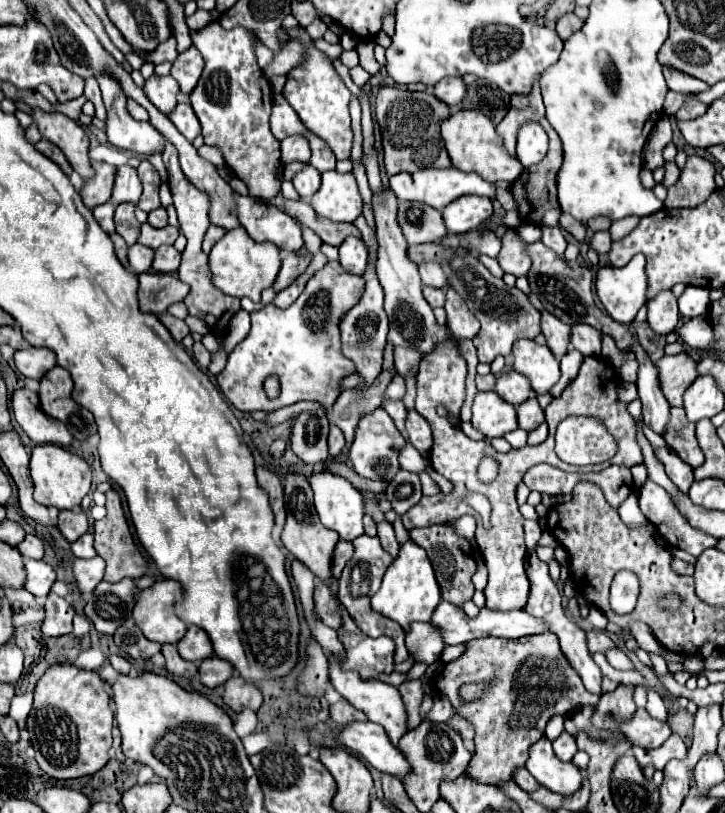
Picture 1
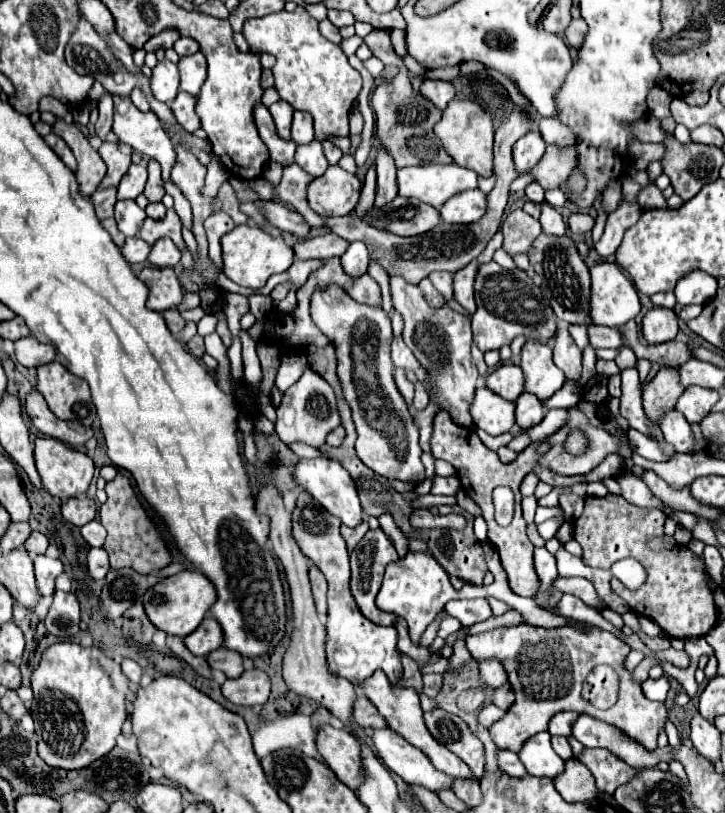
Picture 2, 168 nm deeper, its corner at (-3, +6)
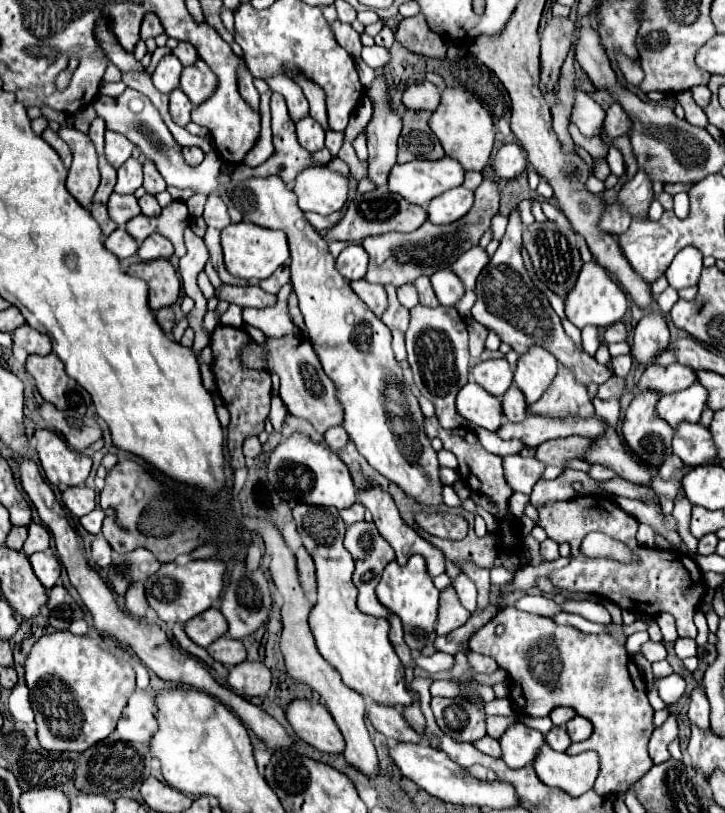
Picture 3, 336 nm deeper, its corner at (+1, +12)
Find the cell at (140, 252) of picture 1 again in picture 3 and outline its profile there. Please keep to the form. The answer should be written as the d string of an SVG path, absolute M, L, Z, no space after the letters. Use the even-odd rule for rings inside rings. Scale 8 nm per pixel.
M119 227L119 229L113 231L109 237L105 237L103 245L105 245L113 255L117 255L119 259L131 257L131 255L135 255L137 249L139 249L137 241L135 241L123 227Z

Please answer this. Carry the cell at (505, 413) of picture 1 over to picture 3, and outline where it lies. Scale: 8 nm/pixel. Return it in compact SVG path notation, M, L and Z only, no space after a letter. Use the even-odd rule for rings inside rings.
M467 383L457 395L457 411L461 417L487 431L497 431L503 419L501 401L491 397L481 385Z

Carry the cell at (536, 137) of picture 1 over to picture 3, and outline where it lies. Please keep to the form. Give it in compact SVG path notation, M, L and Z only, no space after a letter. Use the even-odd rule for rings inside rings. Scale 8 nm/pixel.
M507 143L495 153L489 169L497 179L509 181L517 177L525 169L525 165L527 165L527 153L523 153L523 149L517 143Z

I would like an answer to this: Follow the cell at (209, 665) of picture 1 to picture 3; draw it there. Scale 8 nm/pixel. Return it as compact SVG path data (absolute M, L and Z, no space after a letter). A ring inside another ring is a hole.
M229 635L219 637L217 641L211 643L211 647L207 647L207 653L211 653L211 657L219 663L223 663L225 667L233 667L245 661L245 647L239 639L231 639Z

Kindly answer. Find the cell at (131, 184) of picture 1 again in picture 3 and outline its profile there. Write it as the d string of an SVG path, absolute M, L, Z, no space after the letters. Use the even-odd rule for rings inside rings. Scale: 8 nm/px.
M131 157L117 169L115 193L135 193L141 187L141 183L143 183L141 163Z

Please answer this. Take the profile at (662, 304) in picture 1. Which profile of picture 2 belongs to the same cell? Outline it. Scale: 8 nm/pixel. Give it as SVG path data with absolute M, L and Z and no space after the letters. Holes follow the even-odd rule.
M653 307L643 317L643 335L647 343L663 343L675 339L679 327L677 327L677 315L673 309L667 307Z

